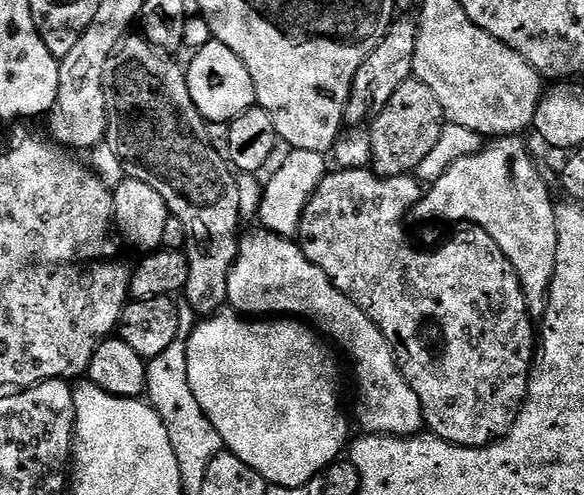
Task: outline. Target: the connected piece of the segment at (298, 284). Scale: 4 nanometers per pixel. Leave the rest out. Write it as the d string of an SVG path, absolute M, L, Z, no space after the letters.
M257 228L254 234L249 234L246 238L244 235L237 247L235 264L227 276L227 296L228 305L238 315L292 316L316 327L338 351L345 350L346 356L353 361L353 374L357 377L357 403L353 406L352 417L355 422L357 417L364 433L394 434L397 438L410 438L412 434L422 433L425 417L421 411L421 401L397 367L389 341L383 336L381 329L366 316L363 308L359 308L347 295L339 292L330 278L315 264L311 264L311 260L307 260L296 241L281 238L264 228Z

